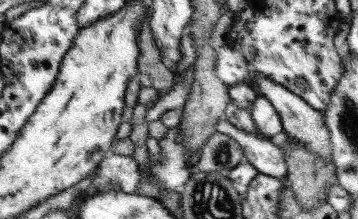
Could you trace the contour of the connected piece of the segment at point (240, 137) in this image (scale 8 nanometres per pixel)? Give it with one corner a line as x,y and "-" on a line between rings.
219,118
216,132
230,136
240,146
244,161
258,173
273,176
281,182
286,180
286,162
280,147
267,138
257,138
255,133
245,132
229,124
225,118

